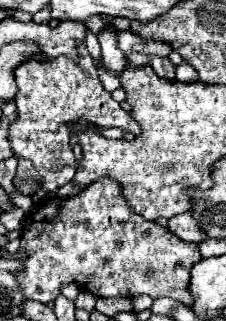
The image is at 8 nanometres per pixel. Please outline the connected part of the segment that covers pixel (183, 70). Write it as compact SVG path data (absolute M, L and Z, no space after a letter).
M182 61L182 63L176 67L176 79L178 79L178 81L186 81L186 83L188 83L188 81L198 79L198 75L196 75L196 71L194 71L188 63L184 63L184 61Z

